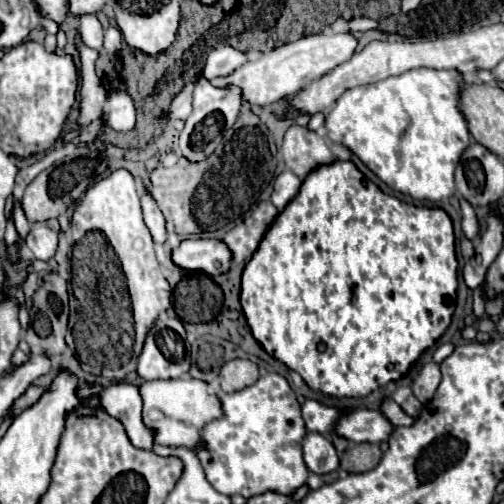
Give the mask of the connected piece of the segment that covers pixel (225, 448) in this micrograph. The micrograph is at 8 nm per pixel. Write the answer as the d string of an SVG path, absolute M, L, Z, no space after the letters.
M269 372L239 392L223 392L221 404L223 418L201 430L207 446L197 450L207 480L215 490L225 496L241 494L243 498L251 498L265 492L293 494L307 482L309 470L301 452L301 440L307 428L301 416L301 404L281 374Z

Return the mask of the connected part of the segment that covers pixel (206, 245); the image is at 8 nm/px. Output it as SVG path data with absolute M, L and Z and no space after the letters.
M183 240L171 252L171 260L181 270L203 270L209 276L225 274L231 252L221 240Z

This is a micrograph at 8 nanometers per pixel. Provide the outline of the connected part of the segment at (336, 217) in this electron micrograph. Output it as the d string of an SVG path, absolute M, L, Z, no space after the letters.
M349 160L309 172L299 194L263 236L241 282L241 306L257 342L295 370L309 388L337 398L361 398L405 376L421 352L447 330L455 298L455 235L447 212L405 204L385 194Z

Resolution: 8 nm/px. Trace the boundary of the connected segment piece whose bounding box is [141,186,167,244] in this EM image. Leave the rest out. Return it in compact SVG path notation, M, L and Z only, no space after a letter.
M141 186L141 206L143 206L145 224L147 224L147 228L151 230L151 236L155 238L157 244L163 244L165 238L167 238L167 232L165 232L165 218L163 218L161 210L157 208L153 196L149 194L149 190L147 190L145 186Z

